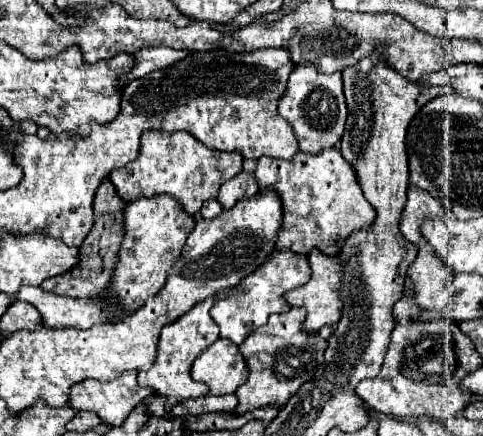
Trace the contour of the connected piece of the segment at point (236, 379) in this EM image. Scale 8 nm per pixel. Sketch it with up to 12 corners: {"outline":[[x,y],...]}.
{"outline":[[217,339],[191,377],[229,395],[249,367],[235,343]]}

